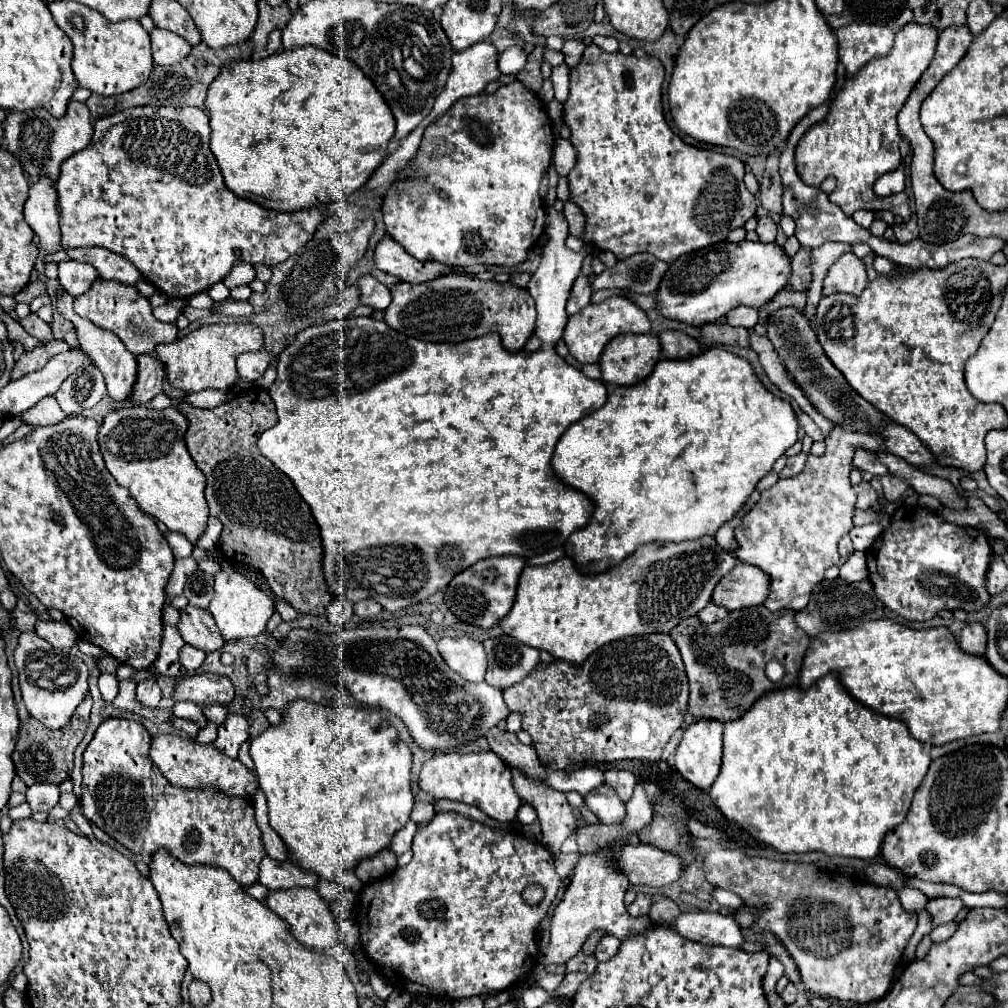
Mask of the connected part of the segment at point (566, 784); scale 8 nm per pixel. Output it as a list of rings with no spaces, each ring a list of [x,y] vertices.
[[[585,766],[577,770],[549,770],[545,768],[547,784],[561,792],[579,792],[581,796],[587,796],[593,788],[599,788],[605,784],[605,774],[599,768]]]

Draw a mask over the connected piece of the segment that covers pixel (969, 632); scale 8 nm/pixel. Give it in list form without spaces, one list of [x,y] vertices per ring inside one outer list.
[[[979,622],[967,624],[961,630],[959,646],[963,648],[963,652],[975,654],[975,656],[985,656],[985,648],[987,648],[987,630],[985,630],[985,626],[979,624]]]

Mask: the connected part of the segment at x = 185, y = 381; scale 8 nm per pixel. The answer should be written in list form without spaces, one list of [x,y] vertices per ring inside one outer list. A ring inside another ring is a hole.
[[[245,322],[245,324],[211,324],[201,326],[199,330],[179,338],[171,344],[159,344],[155,348],[155,356],[163,362],[167,370],[167,380],[173,388],[179,388],[185,394],[217,388],[217,390],[247,390],[249,382],[237,376],[237,356],[243,352],[257,352],[263,348],[263,332],[261,328]]]

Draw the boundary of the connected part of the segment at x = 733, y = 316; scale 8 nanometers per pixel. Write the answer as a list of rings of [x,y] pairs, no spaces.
[[[739,306],[739,308],[733,308],[729,314],[727,314],[727,324],[731,326],[743,326],[743,328],[753,328],[759,320],[759,314],[755,308],[747,308],[747,306]]]

